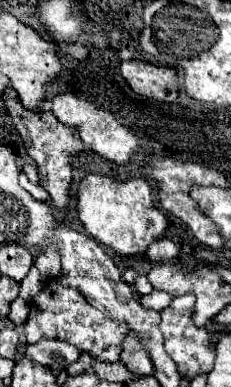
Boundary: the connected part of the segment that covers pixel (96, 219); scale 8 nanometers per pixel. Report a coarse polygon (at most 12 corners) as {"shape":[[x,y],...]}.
{"shape":[[87,174],[85,230],[117,254],[145,254],[167,228],[145,178]]}

